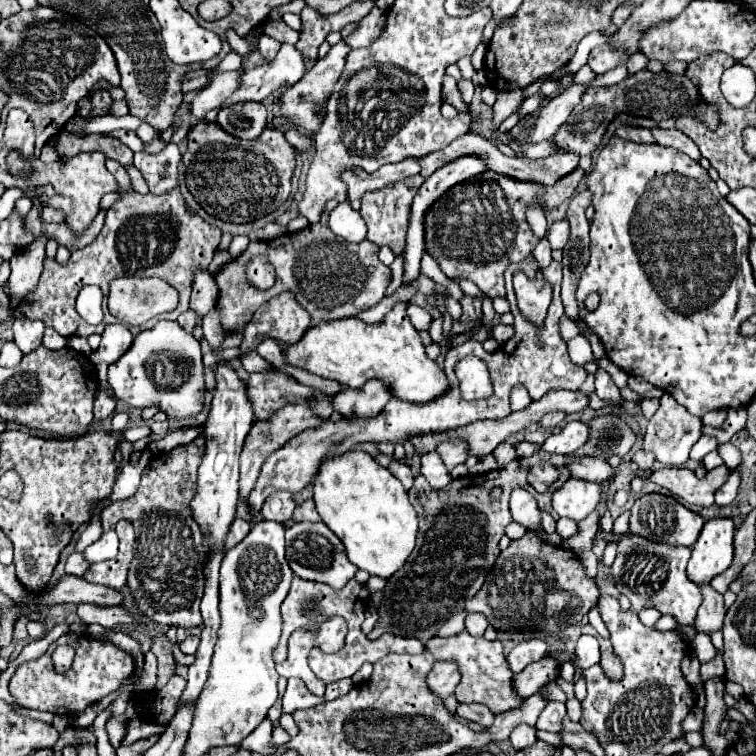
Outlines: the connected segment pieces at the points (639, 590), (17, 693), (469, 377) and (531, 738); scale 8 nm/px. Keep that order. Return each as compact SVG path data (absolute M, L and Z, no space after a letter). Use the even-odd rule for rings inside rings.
M619 534L619 538L611 542L617 546L617 558L611 566L611 576L617 590L631 600L631 612L639 614L643 608L657 608L661 614L671 614L681 626L687 626L695 620L701 604L701 592L685 574L687 560L691 556L689 548L653 542L639 534L631 534L631 538Z
M65 634L57 642L49 646L49 650L35 662L21 664L13 678L9 680L9 692L15 698L15 702L23 708L35 708L35 710L47 710L53 714L71 716L75 712L81 712L85 706L93 704L95 700L101 700L109 692L117 690L125 678L129 678L133 672L133 660L127 656L127 652L115 648L113 644L103 644L99 640L91 640L85 634ZM57 644L69 644L75 648L75 660L73 666L65 674L57 674L51 662L51 654L57 648Z
M467 356L455 366L455 374L459 378L459 390L463 398L473 400L473 398L485 398L491 394L491 382L483 360L475 356Z
M521 724L521 726L517 726L517 728L511 732L509 740L511 740L511 744L513 744L515 750L525 748L525 746L531 746L531 744L537 740L537 738L535 738L535 728L533 728L533 726L527 726L527 724Z

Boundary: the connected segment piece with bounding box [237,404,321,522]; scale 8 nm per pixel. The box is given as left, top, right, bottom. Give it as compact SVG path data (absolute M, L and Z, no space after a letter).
M287 404L287 408L279 410L279 416L276 412L269 420L256 419L254 421L251 432L247 434L243 452L241 452L241 478L239 478L241 488L239 488L239 502L237 502L237 518L251 522L251 514L247 510L247 498L249 498L251 488L255 486L257 476L261 472L261 466L269 458L269 454L275 452L277 448L281 448L281 444L285 444L291 436L297 436L299 432L303 432L303 428L313 428L315 424L321 424L321 422L319 422L319 418L315 418L315 414L311 410L307 410L305 404L293 404L293 406Z

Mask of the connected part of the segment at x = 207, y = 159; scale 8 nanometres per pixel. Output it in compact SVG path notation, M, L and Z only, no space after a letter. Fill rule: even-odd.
M203 122L189 126L187 132L187 150L183 154L183 178L187 190L201 204L201 208L223 220L223 222L253 222L275 212L291 194L291 174L295 168L295 148L285 140L283 132L277 128L265 128L263 134L255 140L241 140L229 132L225 132L217 122Z

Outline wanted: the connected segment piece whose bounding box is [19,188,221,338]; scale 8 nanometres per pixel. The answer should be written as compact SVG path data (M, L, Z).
M175 188L175 192L169 192L167 196L151 196L151 194L143 196L133 190L119 190L119 192L123 192L123 198L107 210L103 230L89 246L73 252L67 264L57 264L55 260L45 258L45 270L41 274L37 288L31 294L27 294L19 304L19 308L27 318L41 320L45 326L55 328L65 338L73 336L87 338L89 334L95 332L101 334L107 324L117 322L109 314L107 302L103 302L105 310L103 324L91 326L77 314L75 298L85 284L97 284L107 298L109 282L121 276L157 276L179 292L179 306L173 312L155 317L158 321L161 319L176 321L177 316L189 308L189 296L195 272L207 270L213 252L221 242L221 230L193 212L185 204L179 188Z

